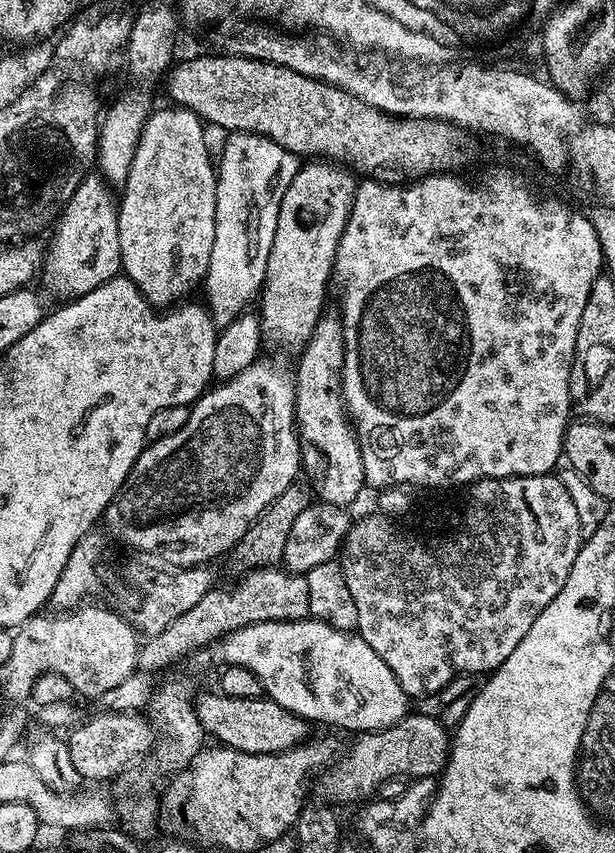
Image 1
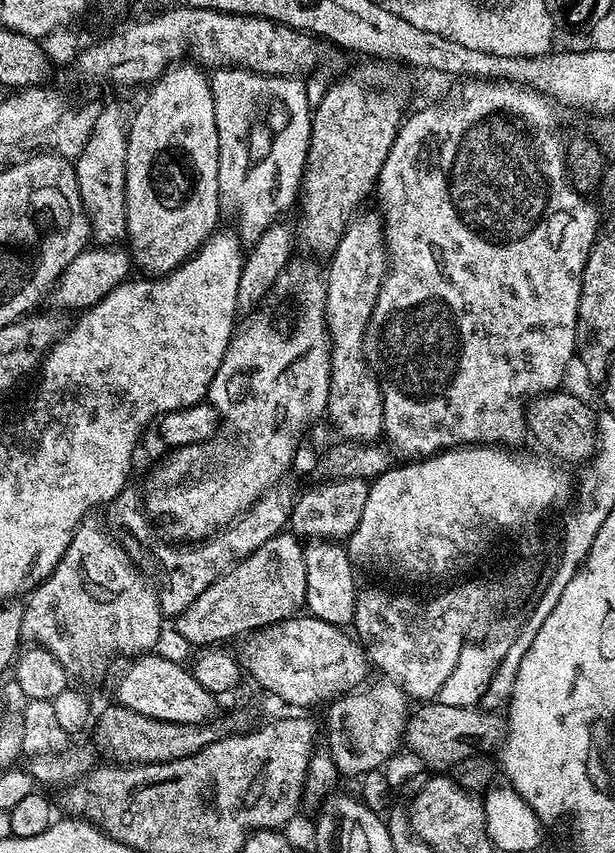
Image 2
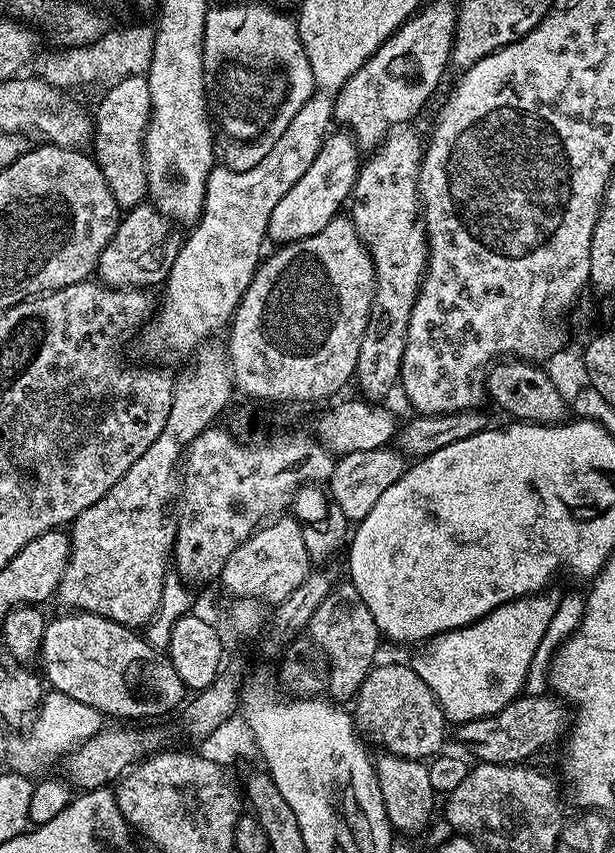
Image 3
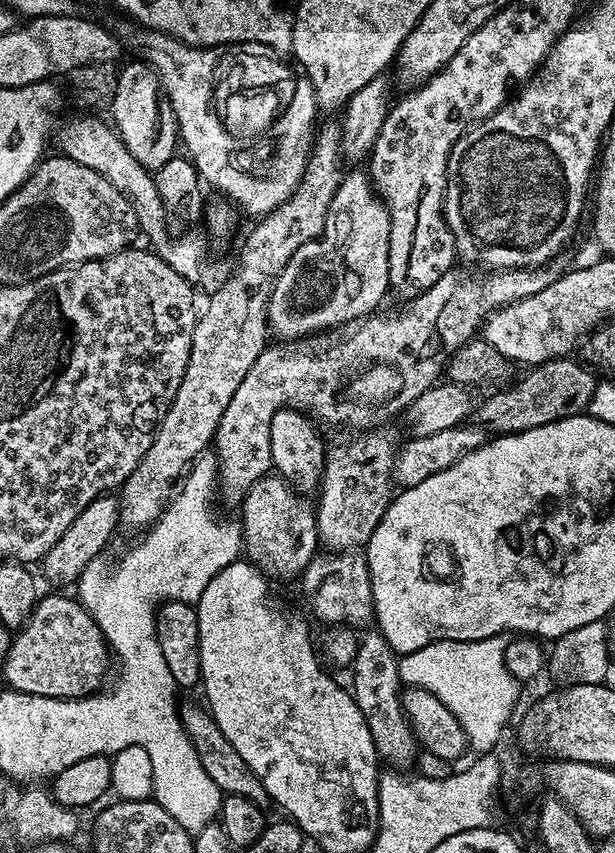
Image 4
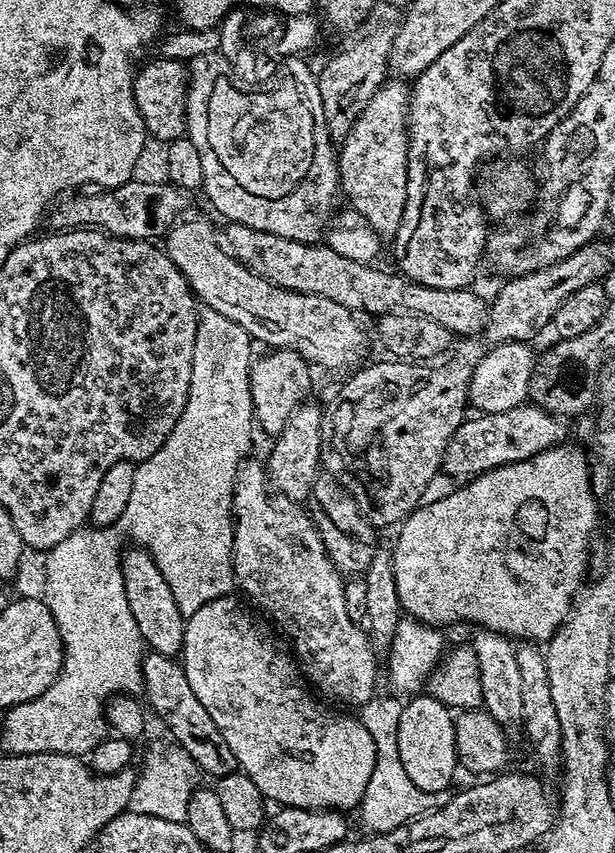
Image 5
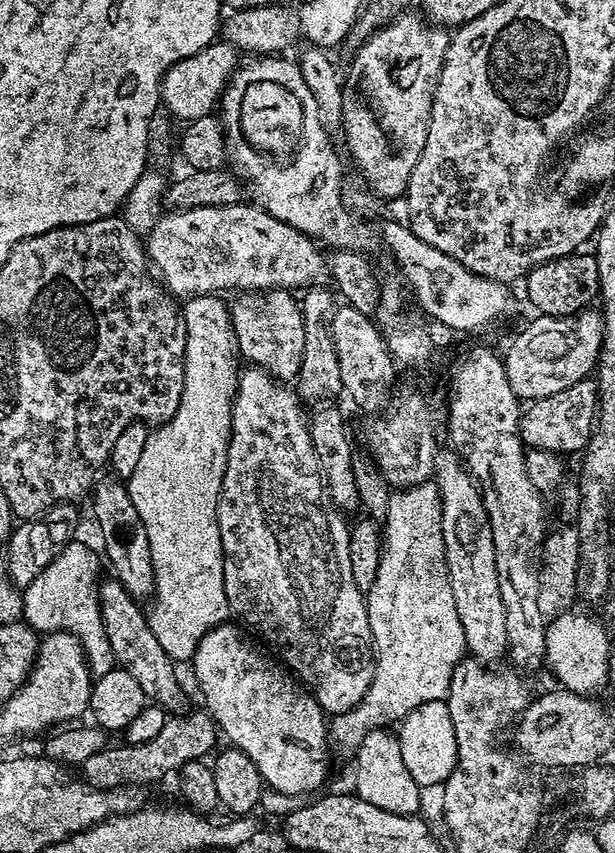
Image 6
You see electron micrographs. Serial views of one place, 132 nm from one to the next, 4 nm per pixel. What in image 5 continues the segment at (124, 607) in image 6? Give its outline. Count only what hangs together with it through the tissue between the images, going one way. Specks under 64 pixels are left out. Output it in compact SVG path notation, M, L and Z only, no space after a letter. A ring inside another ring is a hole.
M149 651L144 657L142 666L144 686L142 696L148 699L150 707L156 711L156 716L168 727L173 736L175 747L182 749L196 763L197 769L211 778L219 778L237 771L238 765L234 758L234 750L226 746L226 738L222 738L222 730L214 726L214 718L206 714L206 706L198 702L194 689L186 679L186 670L179 659L163 656Z

